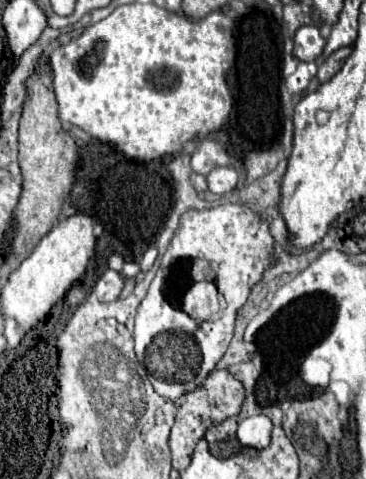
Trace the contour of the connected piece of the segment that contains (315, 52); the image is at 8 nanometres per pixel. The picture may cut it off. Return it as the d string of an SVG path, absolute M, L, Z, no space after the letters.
M307 25L307 27L297 29L297 33L293 37L293 43L295 43L293 55L299 61L317 59L323 53L323 47L325 47L325 39L321 37L319 27L315 27L315 25Z

